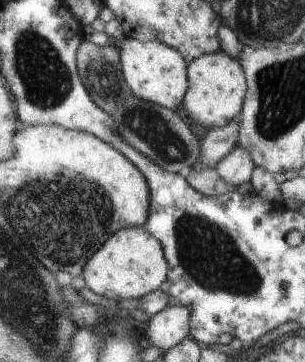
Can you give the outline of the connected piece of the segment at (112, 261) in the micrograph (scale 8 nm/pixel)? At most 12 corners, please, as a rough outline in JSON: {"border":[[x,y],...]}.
{"border":[[143,226],[110,235],[81,274],[92,293],[141,298],[167,279]]}

